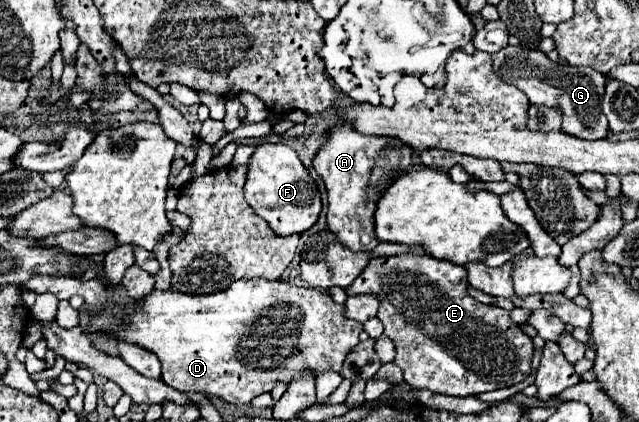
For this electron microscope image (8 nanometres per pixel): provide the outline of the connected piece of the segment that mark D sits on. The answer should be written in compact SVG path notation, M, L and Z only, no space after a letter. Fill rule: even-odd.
M255 278L255 280L237 280L235 284L231 284L227 290L217 292L217 294L207 294L207 296L195 296L195 294L183 294L183 292L175 292L175 290L167 290L167 292L159 292L153 290L153 294L145 296L141 300L141 304L137 308L125 308L125 306L107 306L103 312L99 312L93 320L91 320L93 330L105 330L109 334L119 334L123 340L129 340L133 344L139 344L151 352L157 354L157 358L163 364L163 382L177 388L177 390L193 390L193 392L209 392L213 396L219 396L231 404L249 404L255 396L263 394L263 392L271 392L273 384L277 380L281 382L289 382L295 374L299 374L303 368L309 368L313 374L319 374L323 370L337 370L341 372L341 364L347 356L347 352L351 348L357 346L359 342L359 334L363 332L363 324L345 318L345 304L337 304L331 300L331 296L327 292L321 290L313 290L313 288L297 288L291 286L283 280L277 282L269 282L263 278ZM121 322L129 322L129 328L121 328Z

